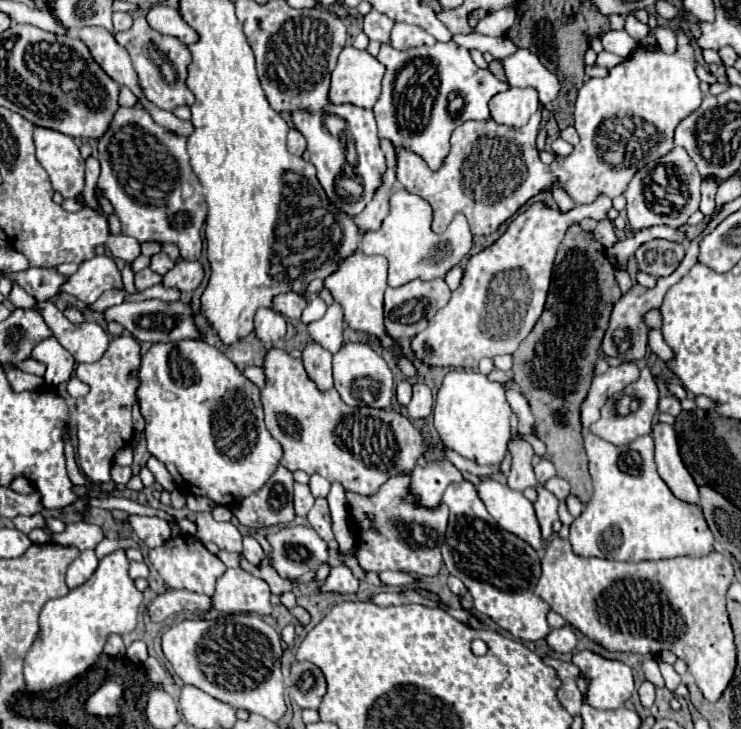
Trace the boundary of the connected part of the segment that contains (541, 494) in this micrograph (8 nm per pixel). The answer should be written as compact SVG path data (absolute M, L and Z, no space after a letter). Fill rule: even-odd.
M541 484L535 490L537 490L537 500L533 502L533 506L537 512L537 520L541 524L541 534L543 534L543 538L547 538L547 536L551 536L551 524L557 520L559 500Z

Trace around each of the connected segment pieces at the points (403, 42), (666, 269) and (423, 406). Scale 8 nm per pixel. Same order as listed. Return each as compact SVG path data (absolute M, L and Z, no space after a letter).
M395 22L393 30L391 30L391 46L405 50L411 46L421 46L421 44L433 44L435 38L429 36L429 32L425 32L423 28L417 28L413 24L405 24L405 22Z
M651 240L637 248L635 258L641 272L647 272L655 278L669 276L685 256L681 242L673 240Z
M419 382L413 384L413 398L407 404L409 416L415 418L415 420L421 420L421 418L425 418L425 416L431 414L431 408L433 408L431 390L425 384L419 384Z

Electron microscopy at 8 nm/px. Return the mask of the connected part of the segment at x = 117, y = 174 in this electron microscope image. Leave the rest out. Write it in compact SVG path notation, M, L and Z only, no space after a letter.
M119 108L117 114L115 114L115 118L113 118L113 122L111 122L111 126L109 126L109 130L99 138L101 176L99 176L97 186L103 190L103 194L105 194L105 196L109 198L109 202L113 204L115 214L117 214L119 220L121 220L121 230L123 230L123 234L133 236L133 238L137 238L139 242L149 242L149 240L153 240L153 242L173 242L173 244L179 246L179 252L181 252L181 258L183 258L183 260L197 260L199 254L201 254L201 236L199 236L199 232L201 232L203 220L205 220L205 216L207 216L207 204L205 204L205 198L203 198L203 194L201 194L201 182L197 180L195 172L191 170L189 154L187 154L185 144L187 144L187 138L185 138L185 136L177 136L177 134L161 128L159 124L155 124L145 108Z

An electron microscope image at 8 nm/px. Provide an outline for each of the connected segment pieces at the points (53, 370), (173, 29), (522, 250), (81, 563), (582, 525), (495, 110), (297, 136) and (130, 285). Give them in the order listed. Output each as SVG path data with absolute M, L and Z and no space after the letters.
M53 336L47 338L47 340L43 340L41 344L37 344L33 348L31 356L47 366L45 376L43 376L47 386L53 388L53 386L59 386L61 382L67 382L71 378L75 360Z
M155 4L151 6L145 18L153 30L167 34L167 36L175 36L183 44L191 44L197 40L197 32L189 24L185 24L185 20L175 8L169 8L165 4Z
M599 196L593 204L577 204L567 212L549 208L545 202L529 204L525 212L513 218L505 234L469 258L461 286L451 294L447 306L429 320L425 332L417 332L411 340L415 358L427 366L477 368L479 360L485 356L513 354L543 312L555 252L567 228L583 218L593 218L597 222L607 220L609 208L609 196Z
M83 550L79 554L79 558L69 566L67 570L67 586L69 588L77 588L81 586L85 580L89 580L89 576L95 572L99 560L95 556L93 550Z
M589 432L585 434L585 450L589 458L589 474L593 480L593 496L589 504L583 508L581 516L577 516L571 524L569 542L577 556L641 562L641 560L661 560L675 556L705 556L713 550L713 534L707 528L701 508L677 500L657 474L653 460L653 438L649 434L633 440L625 448L619 448Z
M509 88L499 92L489 102L489 110L495 122L507 126L523 126L529 116L539 108L539 98L535 88Z
M291 130L289 132L289 136L287 136L287 148L289 148L289 152L291 154L295 154L295 156L301 156L303 154L303 150L305 150L305 138L303 138L303 134L299 132L299 130Z
M126 263L124 268L121 271L122 280L124 283L125 290L129 292L129 294L135 294L137 290L135 290L134 286L134 272L130 267L130 263Z

